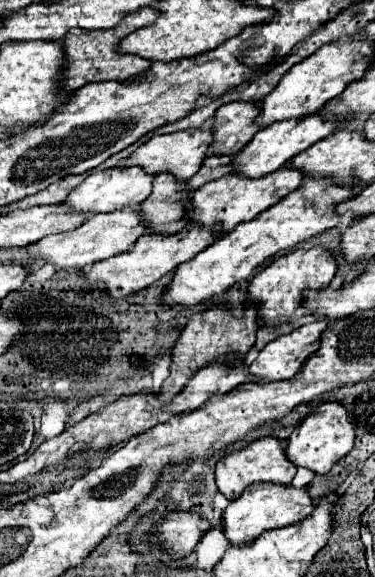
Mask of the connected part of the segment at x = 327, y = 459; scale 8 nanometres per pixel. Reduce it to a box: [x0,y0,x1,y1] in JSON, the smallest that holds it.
[286,402,354,474]

